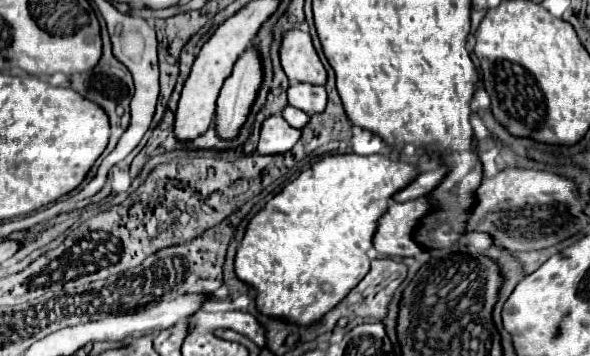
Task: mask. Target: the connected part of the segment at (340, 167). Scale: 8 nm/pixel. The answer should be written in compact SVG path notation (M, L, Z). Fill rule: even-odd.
M325 156L297 180L287 184L273 200L259 210L247 224L241 248L235 256L235 274L255 290L257 310L275 320L295 326L311 326L331 312L369 272L367 250L379 216L387 210L391 196L415 178L417 166L391 162L385 156Z

